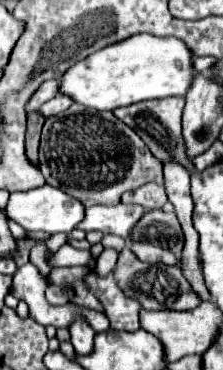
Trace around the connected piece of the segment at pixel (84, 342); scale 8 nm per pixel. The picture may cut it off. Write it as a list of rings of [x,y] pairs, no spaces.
[[[83,318],[75,320],[73,326],[69,328],[69,332],[71,332],[71,344],[77,354],[89,354],[89,350],[93,350],[95,330]]]

